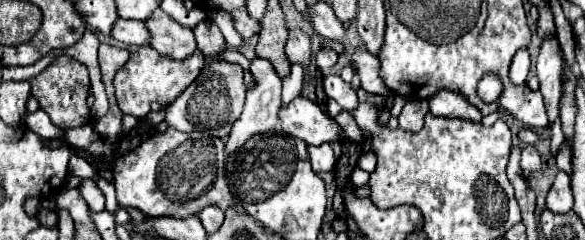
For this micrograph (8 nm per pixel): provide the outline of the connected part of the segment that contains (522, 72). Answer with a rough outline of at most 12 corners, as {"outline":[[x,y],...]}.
{"outline":[[519,49],[513,57],[509,77],[523,85],[529,73],[529,52]]}

